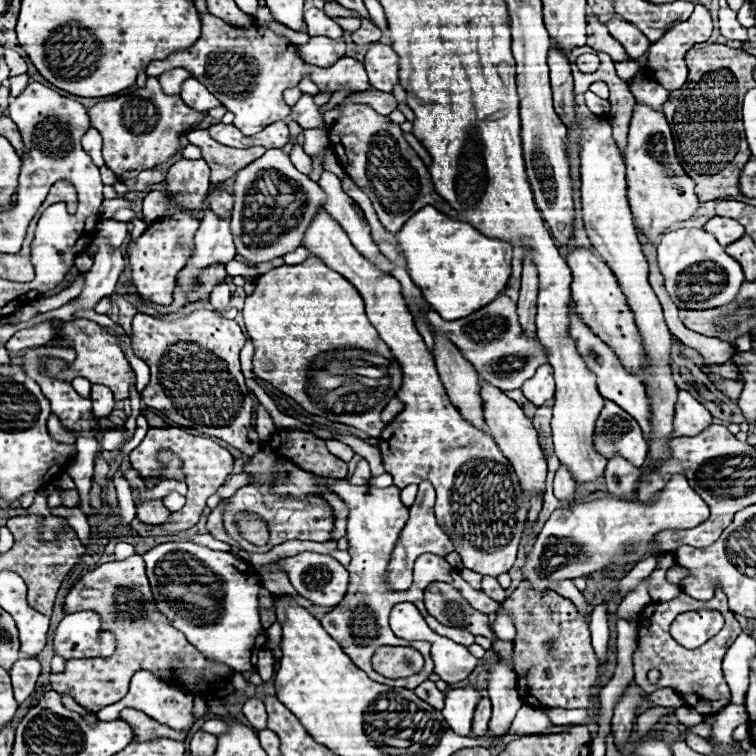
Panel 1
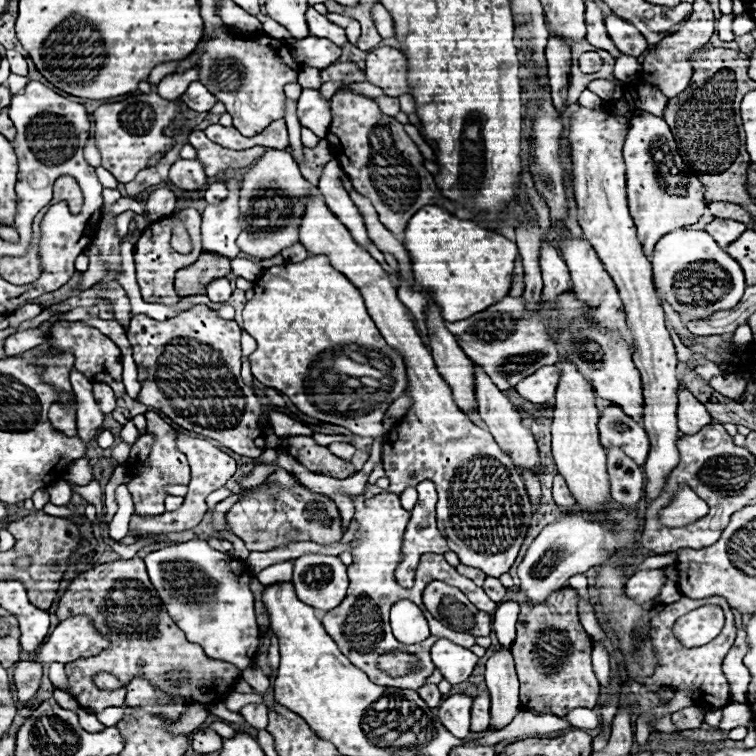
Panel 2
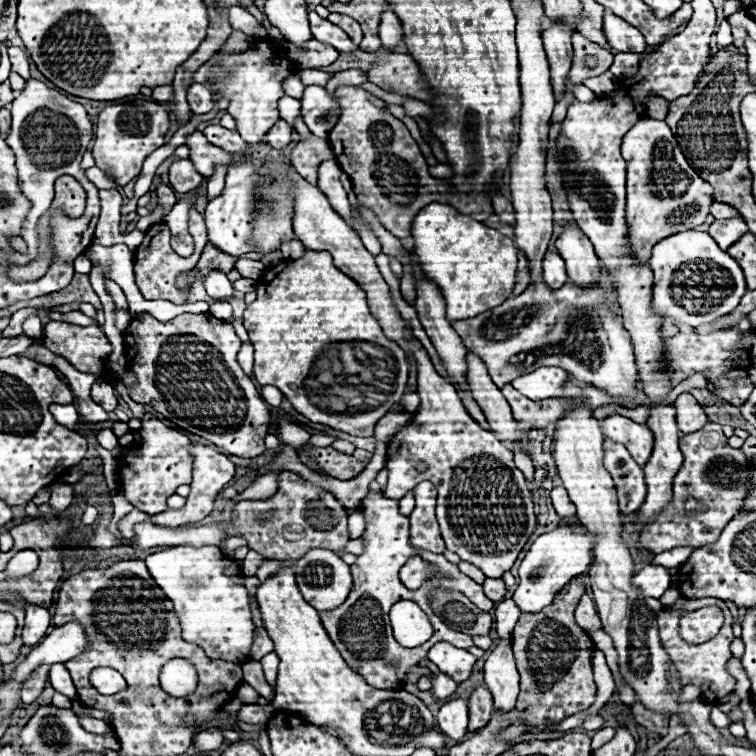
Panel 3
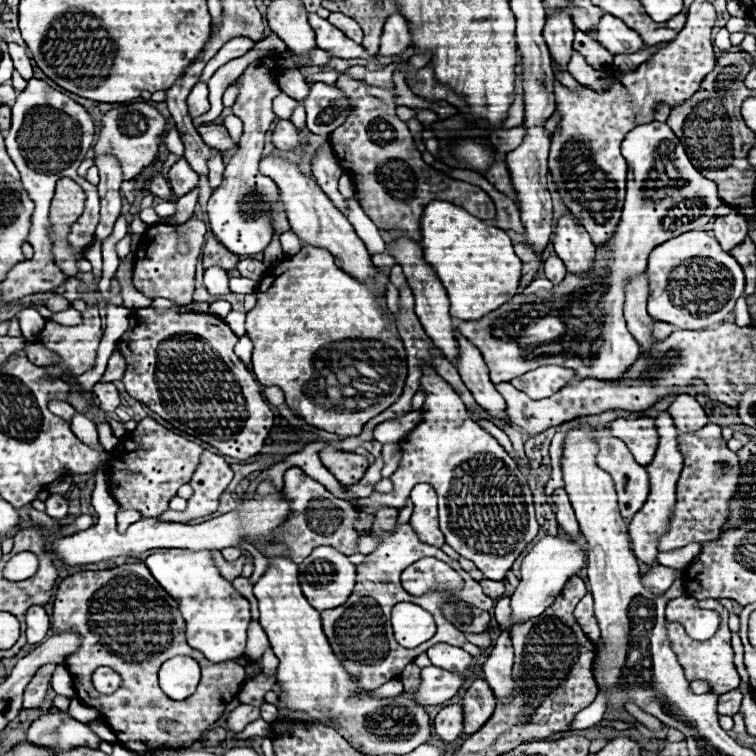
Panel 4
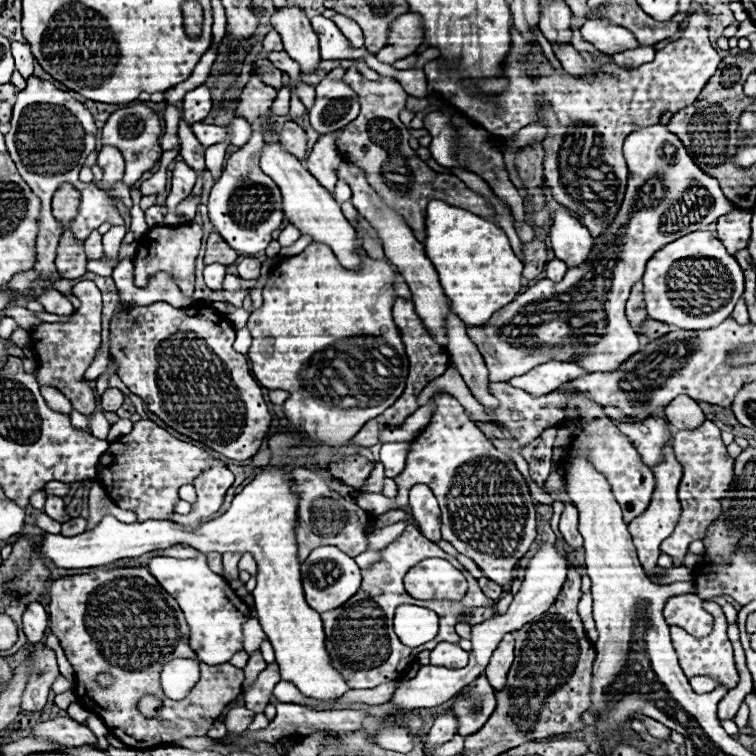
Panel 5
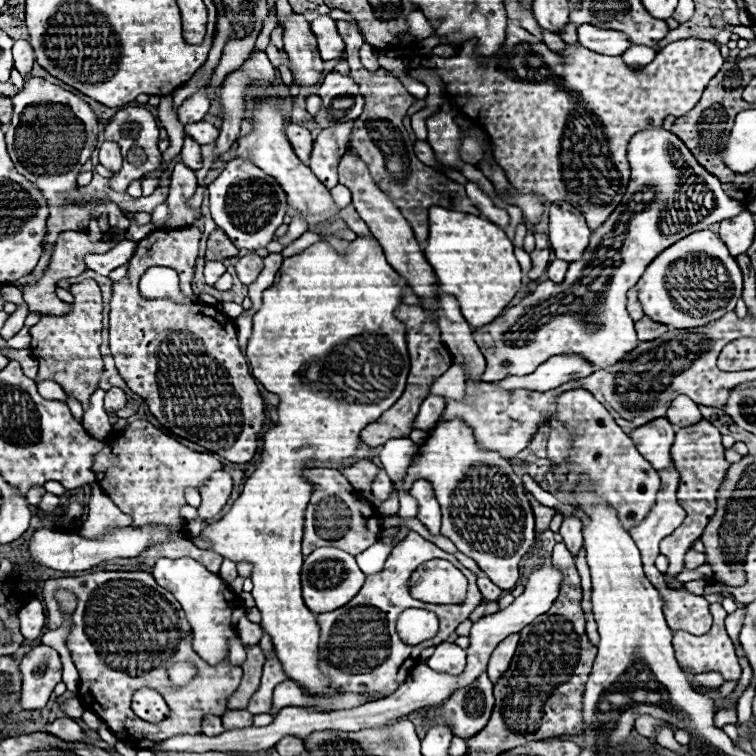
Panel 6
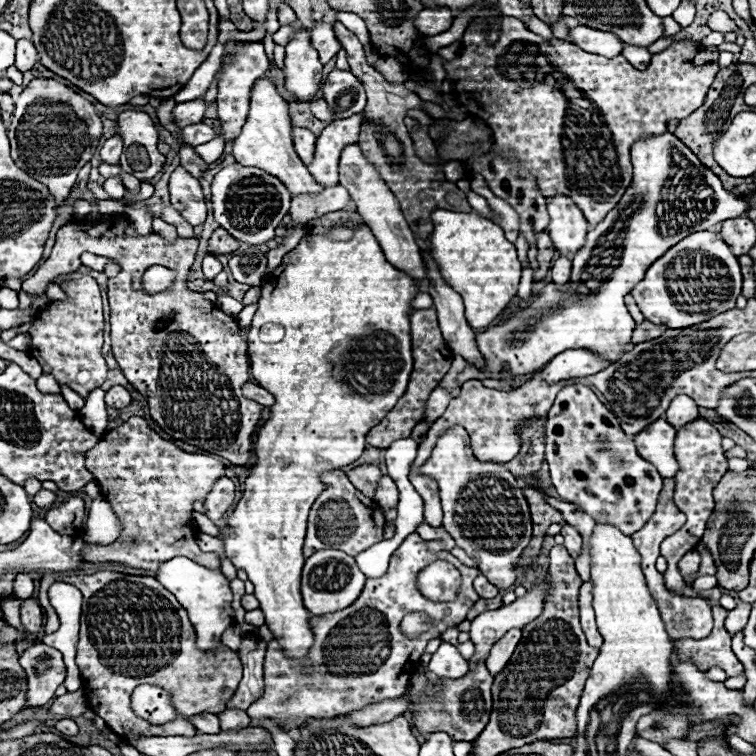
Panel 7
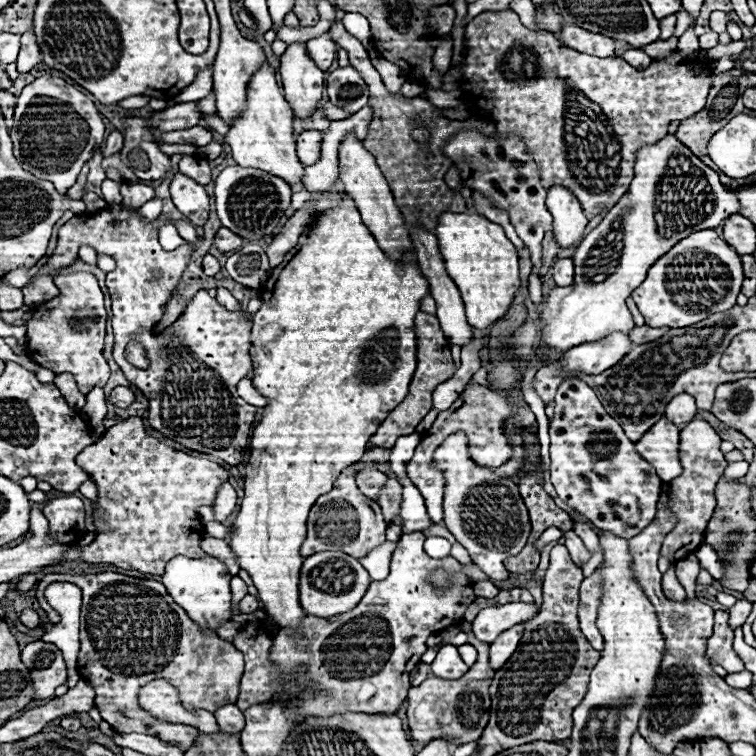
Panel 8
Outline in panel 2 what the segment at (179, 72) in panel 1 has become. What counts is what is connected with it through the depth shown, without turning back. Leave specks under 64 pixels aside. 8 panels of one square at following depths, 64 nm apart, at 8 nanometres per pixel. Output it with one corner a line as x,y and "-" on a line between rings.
196,68
184,74
168,74
166,78
162,78
156,90
164,100
176,100
182,96
182,92
186,92
186,84
190,84
190,80
200,80
200,72

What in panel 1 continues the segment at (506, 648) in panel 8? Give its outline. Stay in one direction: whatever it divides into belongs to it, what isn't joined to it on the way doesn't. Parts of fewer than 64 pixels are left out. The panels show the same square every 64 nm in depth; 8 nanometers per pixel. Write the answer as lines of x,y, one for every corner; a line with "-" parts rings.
496,660
488,668
488,696
492,700
492,718
490,718
490,734
494,740
502,738
518,708
522,706
522,700
518,696
518,684
516,674
510,668
510,662

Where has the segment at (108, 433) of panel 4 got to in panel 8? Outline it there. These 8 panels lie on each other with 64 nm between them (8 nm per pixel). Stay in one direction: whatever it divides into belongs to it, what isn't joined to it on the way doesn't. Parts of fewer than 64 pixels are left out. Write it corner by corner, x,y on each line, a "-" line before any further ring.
94,386
88,394
86,394
86,406
82,408
82,412
88,416
88,424
90,426
100,426
102,420
106,418
106,396
104,390

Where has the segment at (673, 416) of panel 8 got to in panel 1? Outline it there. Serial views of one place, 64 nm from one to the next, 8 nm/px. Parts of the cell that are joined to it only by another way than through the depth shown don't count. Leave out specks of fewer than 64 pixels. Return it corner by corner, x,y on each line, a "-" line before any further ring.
680,390
674,416
674,436
696,436
710,424
710,412
690,392

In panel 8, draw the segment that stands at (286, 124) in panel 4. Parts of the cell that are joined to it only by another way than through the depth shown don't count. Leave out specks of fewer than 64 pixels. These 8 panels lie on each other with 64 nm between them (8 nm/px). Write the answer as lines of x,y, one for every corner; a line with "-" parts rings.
306,130
306,132
302,132
296,138
298,160
304,166
316,164
316,160
320,158
320,144
322,144
322,132
318,132
318,130

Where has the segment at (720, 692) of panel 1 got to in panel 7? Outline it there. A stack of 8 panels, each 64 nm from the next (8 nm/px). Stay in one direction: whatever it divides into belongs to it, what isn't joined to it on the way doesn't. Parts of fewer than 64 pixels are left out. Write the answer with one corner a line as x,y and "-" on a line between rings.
722,606
712,608
714,614
714,630
708,638
702,640
678,640
678,658
694,662
700,670
708,670
712,666
720,666
728,676
738,676
744,672
742,664
734,656
730,648
732,634
724,628
724,620
728,610

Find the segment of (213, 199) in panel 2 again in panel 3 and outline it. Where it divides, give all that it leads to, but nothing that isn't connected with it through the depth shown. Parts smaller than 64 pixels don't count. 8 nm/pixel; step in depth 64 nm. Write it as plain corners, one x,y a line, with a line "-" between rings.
214,166
214,174
208,178
208,198
212,200
218,196
224,188
224,176
226,176
226,166

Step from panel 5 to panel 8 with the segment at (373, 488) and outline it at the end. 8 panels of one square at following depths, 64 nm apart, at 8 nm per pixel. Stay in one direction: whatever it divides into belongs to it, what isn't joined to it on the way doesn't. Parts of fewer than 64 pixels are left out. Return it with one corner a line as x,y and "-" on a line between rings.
390,478
388,484
382,488
382,494
378,500
378,504
382,506
382,514
384,514
386,524
390,524
392,518
396,514
400,514
400,504
402,504
400,500
402,500
402,486
396,478

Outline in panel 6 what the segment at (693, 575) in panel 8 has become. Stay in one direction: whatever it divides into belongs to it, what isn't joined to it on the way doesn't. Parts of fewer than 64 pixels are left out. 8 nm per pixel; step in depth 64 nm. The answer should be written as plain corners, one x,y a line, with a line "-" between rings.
690,550
690,552
686,554
686,558
684,558
684,568
690,568
690,570
694,570
696,566
704,564
704,560
706,560
706,556
704,556
702,552
696,552
696,550

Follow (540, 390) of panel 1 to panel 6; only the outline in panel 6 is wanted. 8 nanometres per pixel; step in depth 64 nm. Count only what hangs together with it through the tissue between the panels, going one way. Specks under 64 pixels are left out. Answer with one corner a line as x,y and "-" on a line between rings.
558,354
548,362
540,364
528,376
510,376
506,380
496,382
498,388
530,388
530,390
550,390
568,380
576,380
578,376
590,376
596,368
578,354

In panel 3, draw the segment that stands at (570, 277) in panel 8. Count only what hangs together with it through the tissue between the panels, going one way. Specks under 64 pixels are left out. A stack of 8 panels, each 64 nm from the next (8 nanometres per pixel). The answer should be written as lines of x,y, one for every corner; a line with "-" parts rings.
546,252
544,256
544,280
550,288
560,288
568,282
568,276
566,276
566,268
564,268
564,260
554,254
554,252

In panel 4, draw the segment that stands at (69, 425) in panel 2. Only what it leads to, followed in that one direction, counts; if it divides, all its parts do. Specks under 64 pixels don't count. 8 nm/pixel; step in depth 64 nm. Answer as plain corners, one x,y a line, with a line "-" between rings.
50,400
48,402
48,408
56,414
56,416
60,416
60,418
64,418
64,420
72,420
72,416
74,416
74,408
68,404
68,402
62,402
62,400

